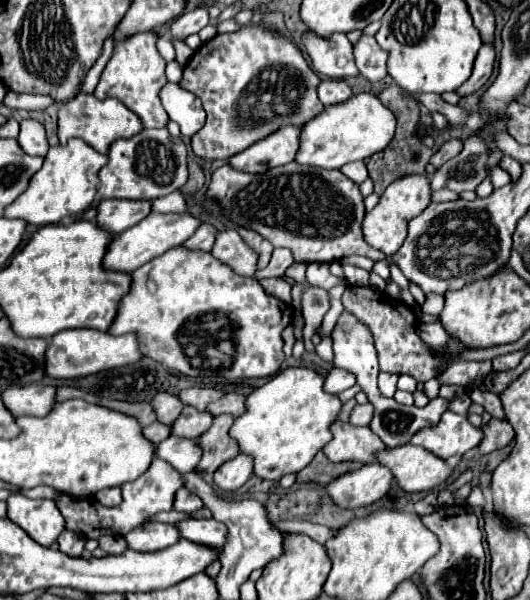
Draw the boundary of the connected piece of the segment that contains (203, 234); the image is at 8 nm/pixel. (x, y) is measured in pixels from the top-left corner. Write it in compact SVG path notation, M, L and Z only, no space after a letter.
M203 223L197 233L185 241L185 247L187 249L201 249L201 251L211 251L213 249L213 243L215 243L215 235L217 235L217 229L209 223Z

